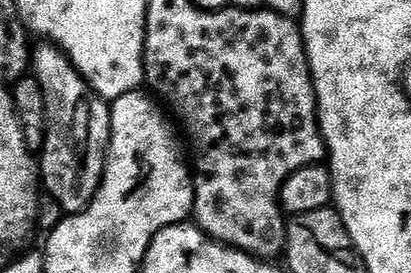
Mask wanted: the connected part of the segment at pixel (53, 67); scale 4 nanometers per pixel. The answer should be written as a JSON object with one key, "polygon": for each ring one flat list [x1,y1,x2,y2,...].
{"polygon":[[47,41,32,51,31,74,40,82,46,97,48,133,38,167,47,194,57,199,65,212,84,211,96,196,104,176,104,161,110,141,109,104,76,70,72,60,54,43]]}

